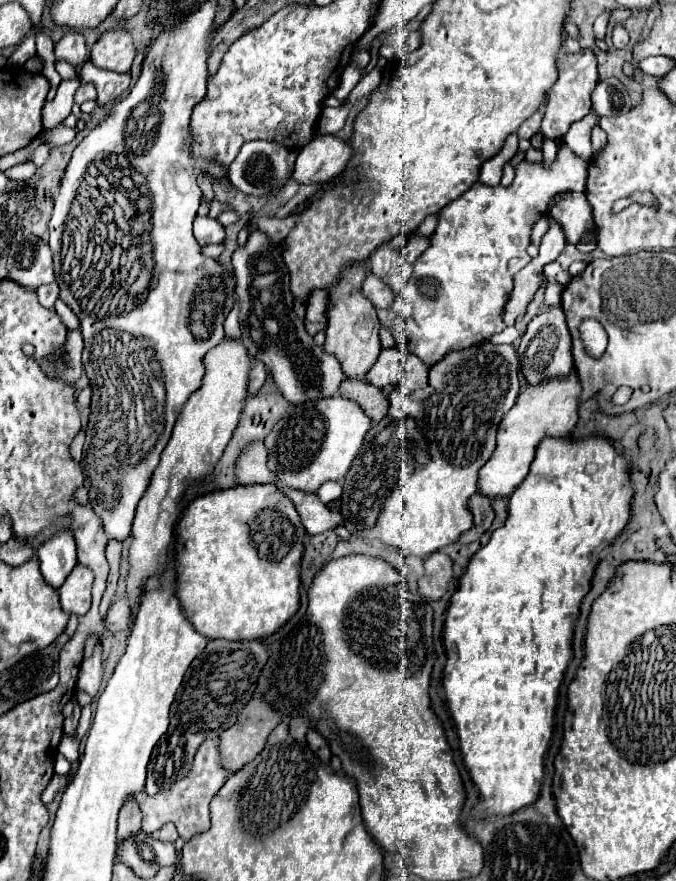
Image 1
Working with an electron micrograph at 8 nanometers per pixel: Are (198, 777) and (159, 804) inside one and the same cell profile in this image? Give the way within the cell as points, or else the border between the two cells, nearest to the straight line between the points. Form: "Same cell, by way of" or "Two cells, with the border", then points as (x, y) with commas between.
Same cell, by way of (181, 802)

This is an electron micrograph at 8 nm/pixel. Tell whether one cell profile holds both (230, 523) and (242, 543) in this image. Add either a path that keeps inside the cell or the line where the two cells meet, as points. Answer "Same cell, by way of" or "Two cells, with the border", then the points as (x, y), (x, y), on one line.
Same cell, by way of (242, 531)

